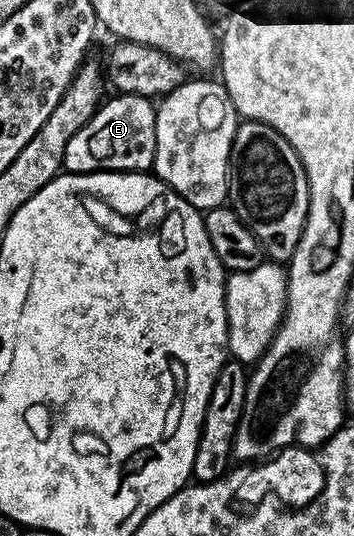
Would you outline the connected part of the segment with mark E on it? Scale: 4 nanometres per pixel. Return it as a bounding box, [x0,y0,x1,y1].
[62,93,158,174]

